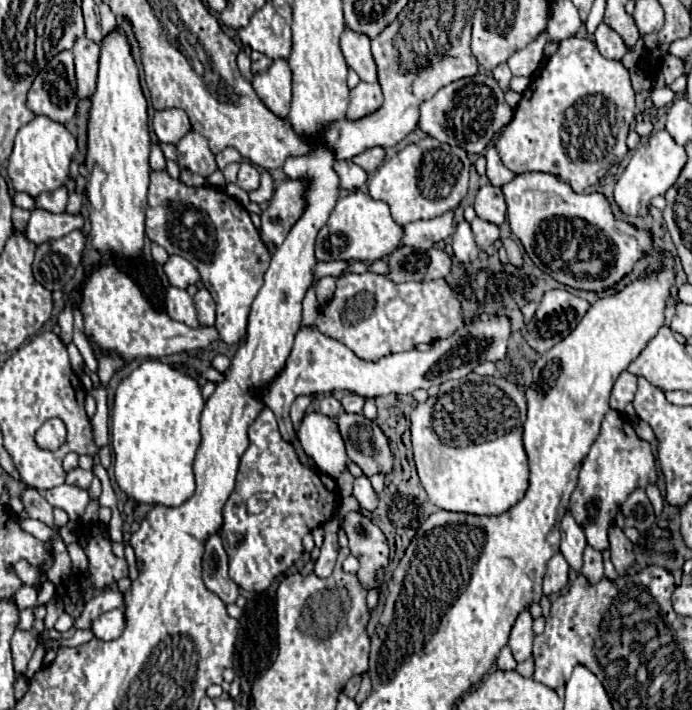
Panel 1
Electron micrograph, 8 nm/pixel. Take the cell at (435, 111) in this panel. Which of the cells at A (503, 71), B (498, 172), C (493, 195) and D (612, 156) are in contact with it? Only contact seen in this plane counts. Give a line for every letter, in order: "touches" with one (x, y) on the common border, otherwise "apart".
A: touches (497, 82)
B: touches (491, 138)
C: apart
D: touches (511, 119)

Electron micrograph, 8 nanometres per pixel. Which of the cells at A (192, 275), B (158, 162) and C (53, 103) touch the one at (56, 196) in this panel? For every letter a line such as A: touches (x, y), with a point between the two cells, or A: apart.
A: apart
B: apart
C: apart

